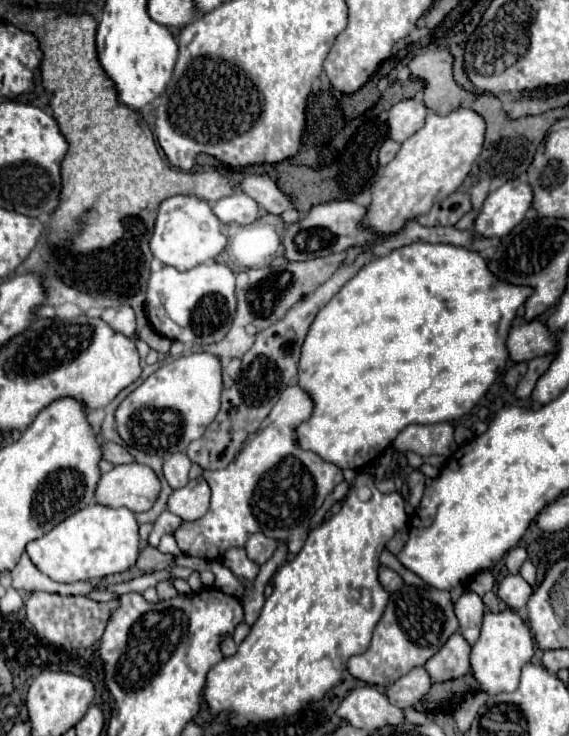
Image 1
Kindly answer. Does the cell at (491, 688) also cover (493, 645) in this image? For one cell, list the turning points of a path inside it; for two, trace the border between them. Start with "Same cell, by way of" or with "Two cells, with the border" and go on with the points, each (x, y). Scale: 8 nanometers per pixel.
Same cell, by way of (489, 678)

